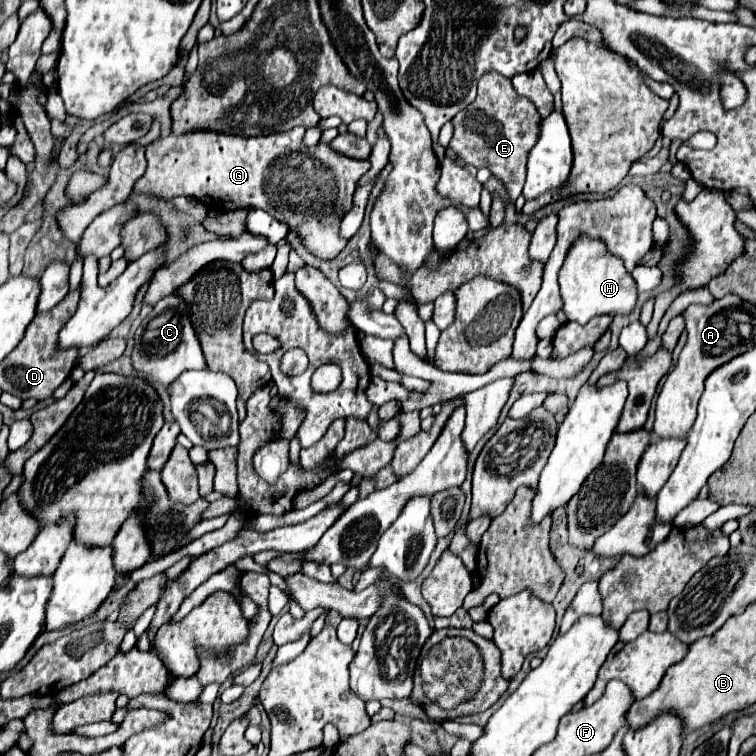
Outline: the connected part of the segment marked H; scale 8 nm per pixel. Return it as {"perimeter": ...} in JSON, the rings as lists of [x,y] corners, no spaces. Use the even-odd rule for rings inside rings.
{"perimeter":[[[581,236],[571,246],[567,260],[559,272],[563,310],[567,320],[587,324],[593,316],[629,316],[637,304],[637,288],[633,276],[625,270],[623,260],[611,254],[601,240]]]}

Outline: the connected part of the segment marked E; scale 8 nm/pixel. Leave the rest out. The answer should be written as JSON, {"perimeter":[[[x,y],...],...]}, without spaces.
{"perimeter":[[[487,72],[479,80],[477,98],[451,118],[453,138],[449,146],[465,164],[491,170],[491,174],[499,178],[507,188],[509,200],[515,202],[525,184],[527,154],[537,142],[539,120],[541,116],[535,110],[533,102],[519,96],[509,78],[501,76],[499,72]]]}

